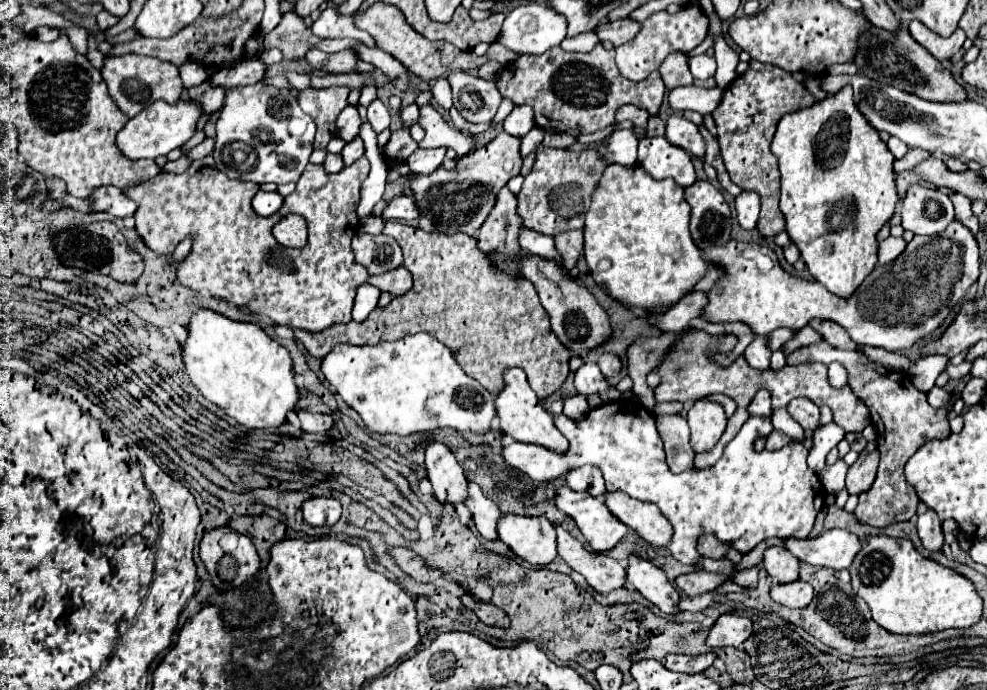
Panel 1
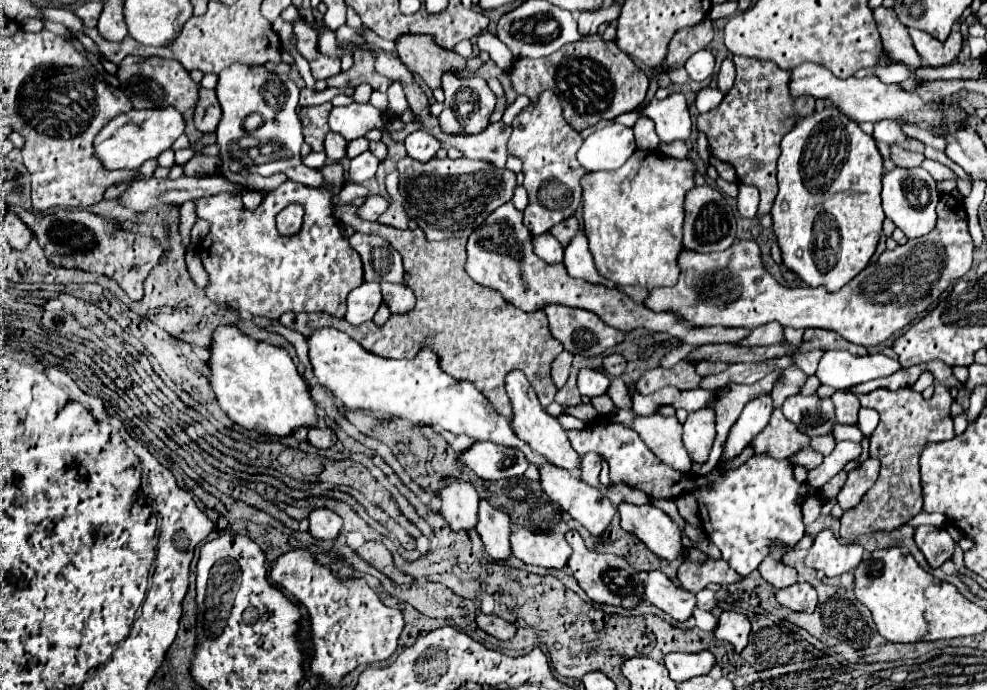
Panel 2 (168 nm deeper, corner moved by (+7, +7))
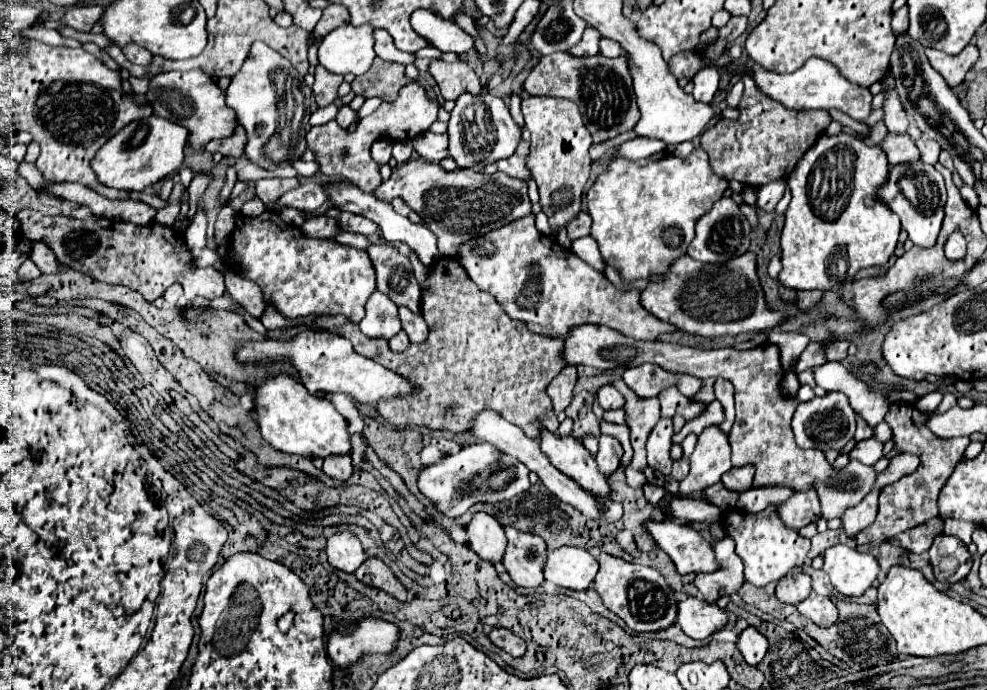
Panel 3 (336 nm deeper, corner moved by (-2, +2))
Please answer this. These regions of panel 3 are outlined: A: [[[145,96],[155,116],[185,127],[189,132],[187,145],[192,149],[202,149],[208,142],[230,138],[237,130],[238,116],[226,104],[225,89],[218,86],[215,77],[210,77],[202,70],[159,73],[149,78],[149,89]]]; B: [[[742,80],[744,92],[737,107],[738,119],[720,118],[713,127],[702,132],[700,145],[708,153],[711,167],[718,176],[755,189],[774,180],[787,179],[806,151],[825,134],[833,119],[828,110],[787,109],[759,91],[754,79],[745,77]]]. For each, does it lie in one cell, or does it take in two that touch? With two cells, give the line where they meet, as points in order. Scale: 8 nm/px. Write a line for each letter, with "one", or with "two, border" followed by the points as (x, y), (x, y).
A: one
B: one

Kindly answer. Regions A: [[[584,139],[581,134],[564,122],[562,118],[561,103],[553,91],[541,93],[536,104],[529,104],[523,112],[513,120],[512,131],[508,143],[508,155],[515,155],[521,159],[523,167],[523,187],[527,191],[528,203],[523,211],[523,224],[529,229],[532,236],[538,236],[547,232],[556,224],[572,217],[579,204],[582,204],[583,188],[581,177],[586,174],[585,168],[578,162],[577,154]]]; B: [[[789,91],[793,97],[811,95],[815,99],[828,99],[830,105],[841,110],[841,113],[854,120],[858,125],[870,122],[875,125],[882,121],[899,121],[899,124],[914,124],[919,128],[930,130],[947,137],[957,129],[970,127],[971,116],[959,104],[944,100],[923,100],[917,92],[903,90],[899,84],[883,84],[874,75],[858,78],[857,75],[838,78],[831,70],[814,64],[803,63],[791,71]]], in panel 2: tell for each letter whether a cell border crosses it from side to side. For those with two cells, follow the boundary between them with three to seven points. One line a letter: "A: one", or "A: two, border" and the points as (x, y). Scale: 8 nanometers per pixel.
A: one
B: one

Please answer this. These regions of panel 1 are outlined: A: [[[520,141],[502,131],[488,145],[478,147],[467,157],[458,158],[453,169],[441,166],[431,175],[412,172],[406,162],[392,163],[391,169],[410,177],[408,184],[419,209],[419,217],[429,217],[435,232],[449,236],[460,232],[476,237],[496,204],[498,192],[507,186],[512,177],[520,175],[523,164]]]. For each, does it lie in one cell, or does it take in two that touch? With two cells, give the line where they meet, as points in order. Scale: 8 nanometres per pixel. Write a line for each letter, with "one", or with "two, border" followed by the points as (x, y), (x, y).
A: one

